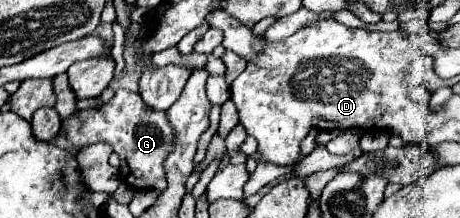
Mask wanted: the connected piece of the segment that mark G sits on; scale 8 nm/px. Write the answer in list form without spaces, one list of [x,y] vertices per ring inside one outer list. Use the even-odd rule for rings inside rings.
[[[117,90],[115,96],[107,102],[101,104],[99,108],[89,108],[89,110],[79,110],[75,116],[63,120],[63,130],[67,132],[67,140],[71,144],[75,144],[77,148],[85,148],[89,144],[95,144],[99,140],[105,140],[113,146],[113,152],[117,152],[121,156],[121,163],[119,168],[119,176],[121,180],[136,190],[165,190],[167,187],[167,180],[165,172],[163,172],[163,162],[167,158],[167,154],[173,150],[173,128],[165,116],[165,112],[157,112],[151,110],[149,106],[143,104],[141,96],[137,92],[129,92],[129,90]]]

